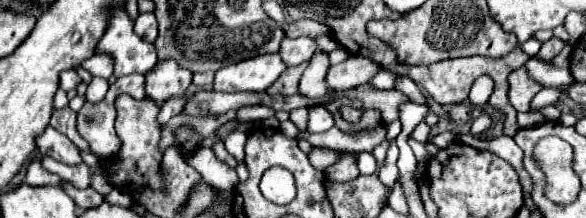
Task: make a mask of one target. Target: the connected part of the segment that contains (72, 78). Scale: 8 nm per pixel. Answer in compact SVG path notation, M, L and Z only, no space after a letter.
M64 70L62 74L60 74L60 86L62 86L62 90L72 90L72 88L76 88L80 84L80 76L74 72L74 70Z

